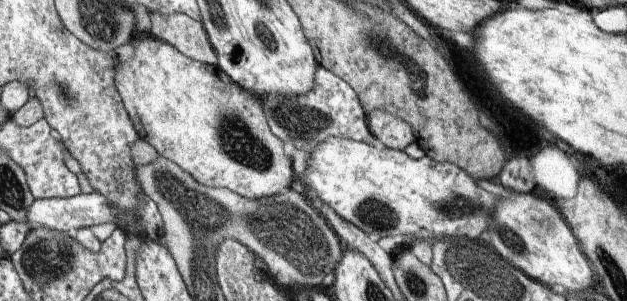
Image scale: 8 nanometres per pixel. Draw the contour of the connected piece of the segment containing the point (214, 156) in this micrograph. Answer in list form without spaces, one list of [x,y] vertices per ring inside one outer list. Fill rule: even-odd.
[[[136,34],[134,39],[132,39],[131,44],[135,46],[134,57],[125,63],[120,61],[116,61],[115,63],[116,72],[114,78],[116,89],[121,95],[124,107],[134,124],[136,131],[139,133],[140,137],[144,138],[154,146],[154,149],[156,149],[160,156],[164,156],[171,162],[178,164],[203,186],[208,186],[209,188],[228,188],[249,200],[275,196],[286,189],[290,189],[291,183],[296,180],[297,175],[294,173],[294,170],[292,170],[290,157],[283,152],[284,142],[278,136],[275,136],[270,129],[262,106],[259,105],[258,98],[254,97],[252,93],[248,93],[248,91],[244,91],[244,89],[242,89],[236,82],[233,82],[232,79],[218,67],[218,65],[205,64],[190,59],[183,53],[180,53],[180,51],[173,45],[163,42],[158,38],[154,38],[150,35]]]

